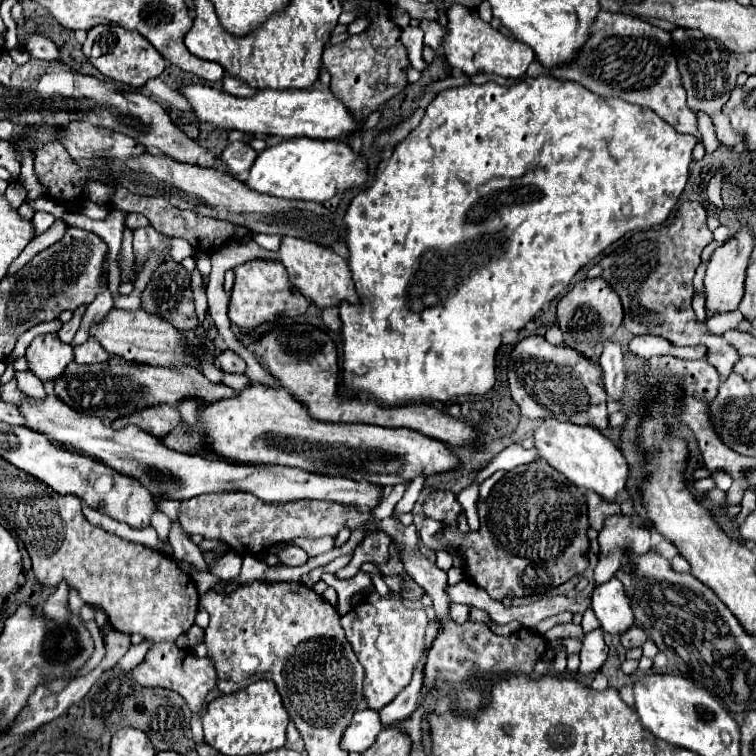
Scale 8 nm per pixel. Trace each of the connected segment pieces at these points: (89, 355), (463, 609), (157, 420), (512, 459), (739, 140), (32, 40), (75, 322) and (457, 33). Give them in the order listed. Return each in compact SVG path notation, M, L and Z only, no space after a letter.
M89 337L85 343L81 343L81 345L75 347L75 361L77 363L85 363L85 365L103 363L109 357L111 355L101 347L101 343L95 337Z
M455 603L451 609L449 609L449 615L455 623L465 623L469 619L469 613L471 613L471 605L461 605L461 603Z
M151 405L113 421L113 427L125 427L125 425L137 425L143 431L149 431L151 435L165 437L179 425L177 409L171 405Z
M513 443L513 445L505 447L473 481L475 481L475 483L483 483L489 475L493 475L493 473L499 471L499 469L509 471L509 469L513 469L513 467L517 467L517 465L525 465L525 463L531 463L531 461L539 461L537 449L533 447L533 449L525 451L521 445Z
M723 113L715 115L715 117L713 117L713 123L715 123L715 133L717 133L717 139L719 139L721 145L733 147L733 149L737 149L737 151L745 151L743 137L737 135L737 133L729 127L729 119L725 119Z
M27 33L21 47L31 55L31 57L37 57L37 59L59 59L59 51L57 47L43 35L39 33Z
M86 306L79 307L79 309L73 313L73 319L71 319L71 321L67 321L67 323L63 323L63 327L61 327L61 331L59 331L61 341L65 341L65 343L71 343L71 341L73 341L75 333L77 333L77 329L80 327L85 308Z
M459 3L451 5L451 15L449 15L449 7L447 7L447 17L449 17L449 31L447 31L443 47L445 47L447 61L453 69L461 69L467 75L493 73L493 75L511 77L511 79L525 77L529 63L535 59L535 53L525 43L505 37L501 31L497 31L489 23L485 23L477 15L475 9L467 9Z

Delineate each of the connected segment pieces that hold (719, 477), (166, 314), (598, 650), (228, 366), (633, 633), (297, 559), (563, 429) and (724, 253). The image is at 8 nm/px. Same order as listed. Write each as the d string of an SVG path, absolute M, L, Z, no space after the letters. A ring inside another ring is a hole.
M722 470L712 473L711 478L714 480L716 487L724 492L728 491L733 483L732 477Z
M165 261L161 263L155 273L151 275L151 281L147 283L143 295L141 295L141 309L147 313L159 315L179 331L191 331L197 327L197 317L195 317L195 305L193 305L193 291L191 291L191 275L189 271L175 261Z
M595 629L595 631L585 635L579 657L581 657L581 665L579 665L581 675L595 673L603 667L603 663L607 659L607 645L603 641L603 631L601 629Z
M231 349L221 351L221 355L217 355L217 361L219 361L221 369L227 373L243 373L245 371L245 361Z
M635 625L629 627L625 633L621 633L621 643L623 643L625 649L629 649L629 647L641 647L645 641L647 641L645 633L641 631L641 627L635 627Z
M285 545L283 551L279 553L279 561L283 565L305 565L309 561L309 555L301 549L301 547L295 547L295 545Z
M545 419L541 427L535 429L535 447L539 449L539 457L545 459L551 467L561 471L571 483L595 491L603 501L615 503L617 493L625 487L629 477L629 465L623 453L615 447L611 439L607 439L601 431L589 425L573 425L559 423L557 419ZM625 469L625 473L621 471Z
M743 225L735 235L731 235L721 247L715 249L715 253L711 255L711 261L707 265L707 273L705 273L705 295L707 295L707 311L711 315L717 313L727 313L735 311L741 297L743 297L743 289L745 289L745 271L751 259L751 251L755 245L755 237L751 233L749 225Z

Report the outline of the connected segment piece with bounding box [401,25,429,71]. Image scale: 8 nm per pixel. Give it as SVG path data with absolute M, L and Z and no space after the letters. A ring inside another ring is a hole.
M407 25L405 29L403 29L403 33L401 33L401 41L403 41L403 45L407 47L407 51L409 51L409 61L411 61L411 65L417 69L417 71L423 71L423 69L427 69L429 65L423 61L423 57L421 57L421 51L423 51L423 31L419 29L419 27L411 27L411 25Z

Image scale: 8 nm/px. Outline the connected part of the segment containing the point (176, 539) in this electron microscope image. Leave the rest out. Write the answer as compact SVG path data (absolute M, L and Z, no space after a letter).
M171 523L171 531L169 531L169 545L173 549L173 559L175 561L189 561L197 571L205 573L209 571L209 565L203 557L203 553L199 551L199 547L189 539L189 535L185 531L181 531L179 523Z

